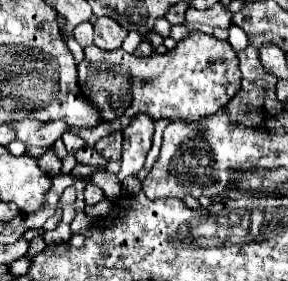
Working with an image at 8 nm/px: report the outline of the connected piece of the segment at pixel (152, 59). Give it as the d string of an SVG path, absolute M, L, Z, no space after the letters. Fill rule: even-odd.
M193 32L165 54L151 54L145 58L127 54L121 48L105 52L97 46L87 46L85 58L77 66L79 82L85 78L85 64L101 64L103 122L113 122L119 116L119 110L121 116L127 118L145 112L153 120L201 120L203 116L211 116L223 108L239 92L241 86L239 60L229 42L217 40L215 36L203 32Z

